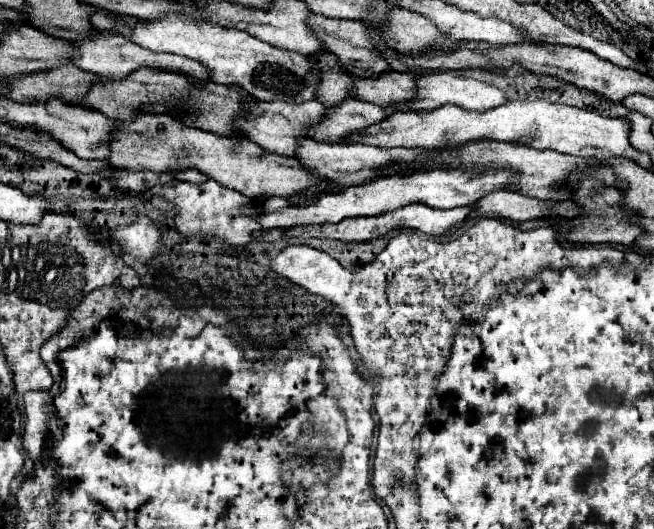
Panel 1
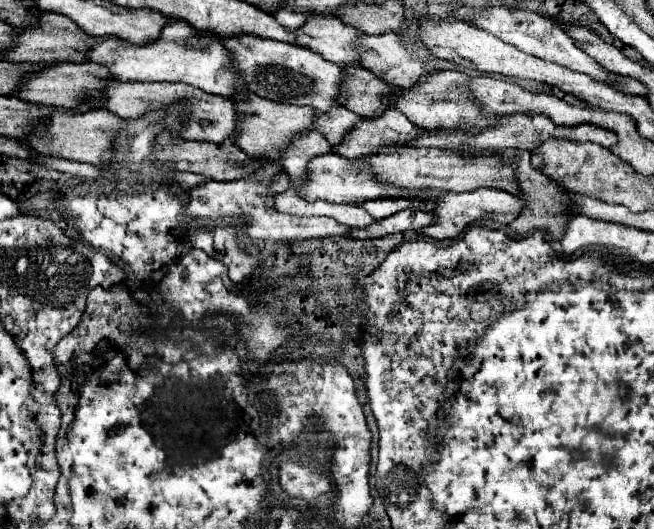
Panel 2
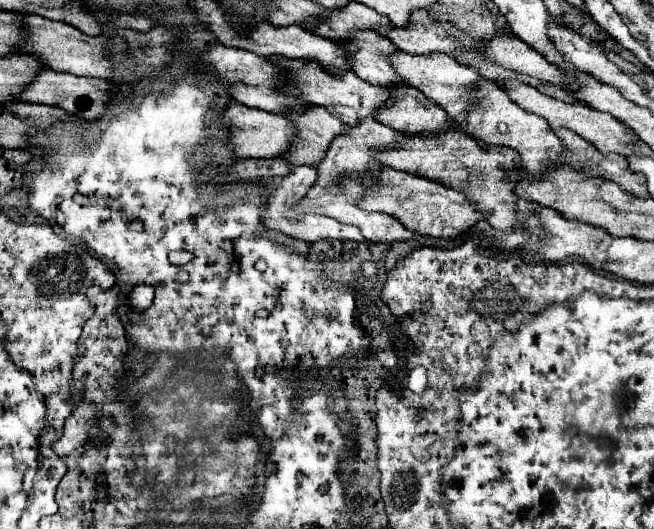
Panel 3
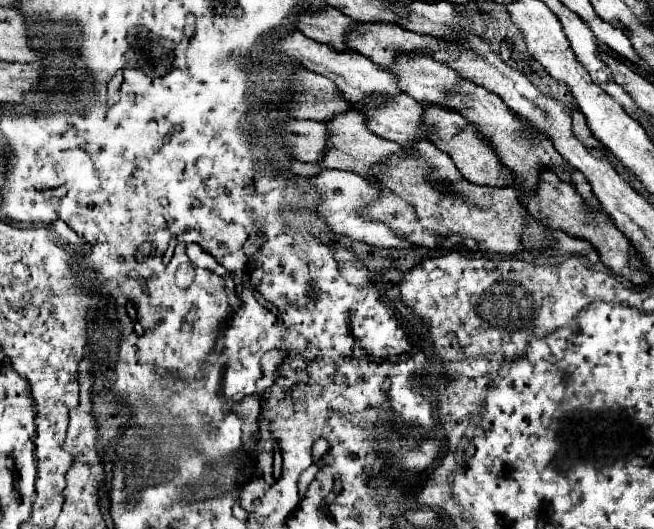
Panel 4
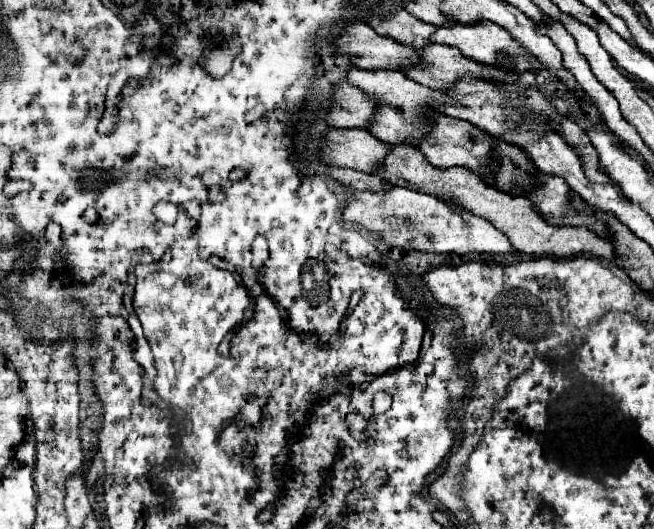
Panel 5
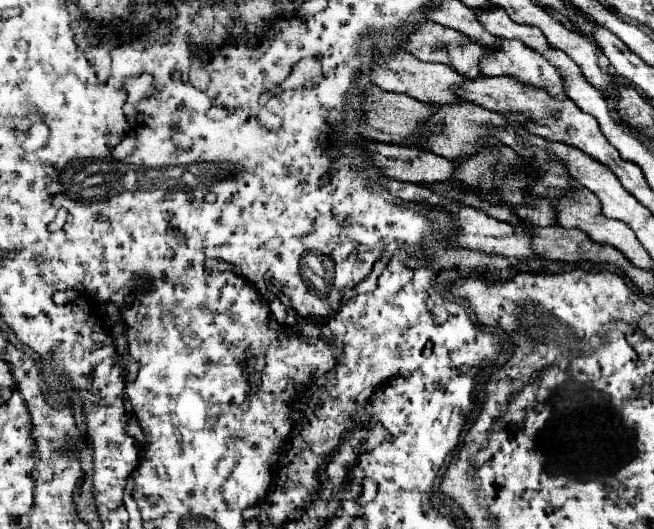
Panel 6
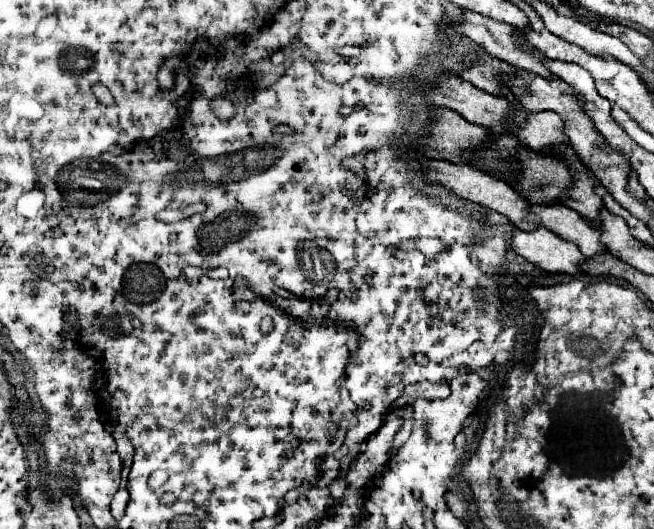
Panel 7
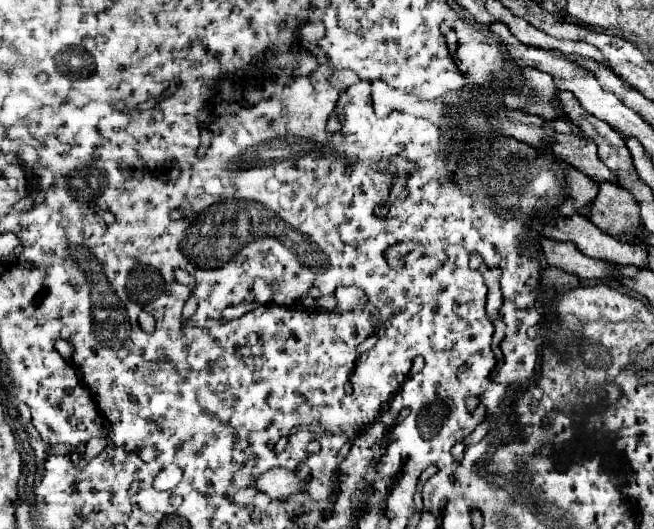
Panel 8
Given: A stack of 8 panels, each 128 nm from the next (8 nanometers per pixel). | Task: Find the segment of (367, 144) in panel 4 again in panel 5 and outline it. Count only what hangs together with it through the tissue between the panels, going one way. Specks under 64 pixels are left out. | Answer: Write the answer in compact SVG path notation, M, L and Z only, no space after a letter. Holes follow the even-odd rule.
M394 144L392 152L388 152L388 160L384 160L384 168L380 168L376 176L394 186L428 192L432 196L440 196L440 200L452 200L458 206L468 208L474 216L492 222L500 232L504 232L518 252L556 258L572 258L578 254L588 254L602 260L614 260L614 246L610 240L604 240L596 236L592 230L580 226L564 226L564 228L550 226L546 224L546 220L540 220L540 216L536 216L536 208L532 208L532 204L524 200L524 196L518 198L496 190L484 184L480 176L472 176L468 168L446 168L446 170L432 168L432 164L428 164L424 154L416 148L408 148L408 144Z

